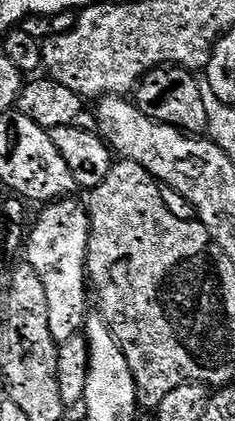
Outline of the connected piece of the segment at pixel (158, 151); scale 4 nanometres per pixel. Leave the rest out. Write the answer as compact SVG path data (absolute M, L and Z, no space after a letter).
M106 95L98 106L97 132L116 155L128 162L139 164L158 183L166 187L175 184L177 188L188 192L192 186L187 184L187 178L183 174L183 166L187 160L185 156L187 156L187 148L199 148L199 146L185 142L186 134L175 126L161 125L151 118L146 118L134 103L124 97Z

